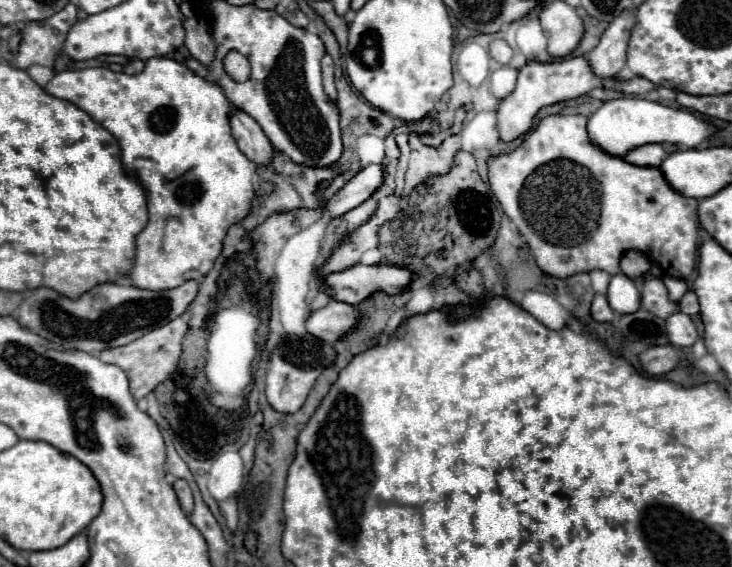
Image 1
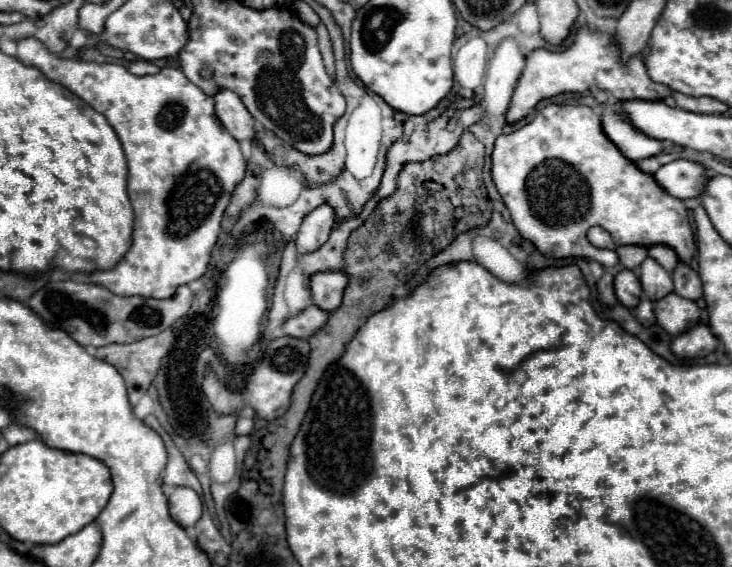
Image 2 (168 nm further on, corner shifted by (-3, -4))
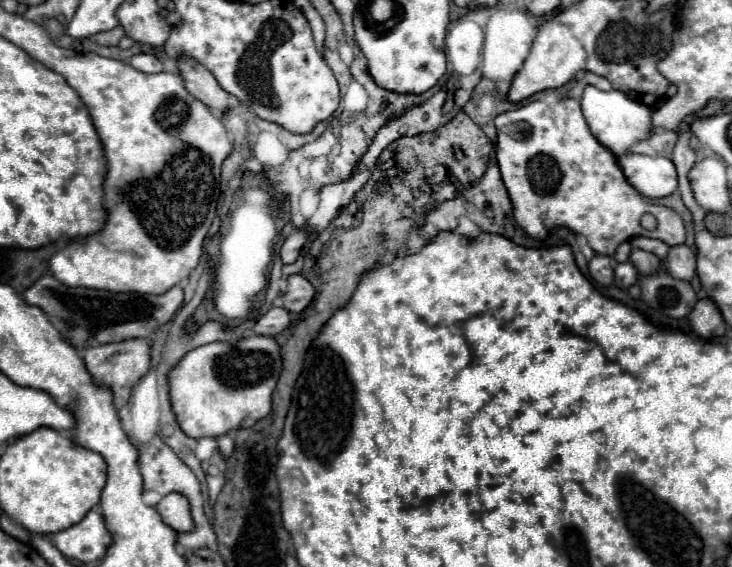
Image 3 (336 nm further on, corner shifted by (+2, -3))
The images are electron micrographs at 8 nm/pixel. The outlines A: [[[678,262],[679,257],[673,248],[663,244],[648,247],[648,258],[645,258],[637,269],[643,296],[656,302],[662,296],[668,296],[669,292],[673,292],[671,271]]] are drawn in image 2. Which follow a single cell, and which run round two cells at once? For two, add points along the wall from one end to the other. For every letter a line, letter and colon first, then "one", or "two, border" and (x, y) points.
A: two, border (648, 257), (653, 257), (670, 273)

